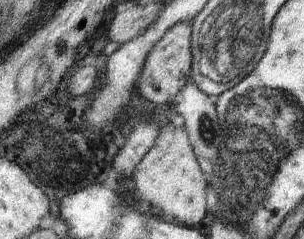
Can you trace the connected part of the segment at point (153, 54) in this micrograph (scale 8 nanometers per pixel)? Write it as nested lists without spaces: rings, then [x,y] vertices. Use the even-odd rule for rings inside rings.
[[[178,22],[170,26],[157,42],[151,45],[144,58],[137,92],[162,109],[190,80],[190,23]]]

